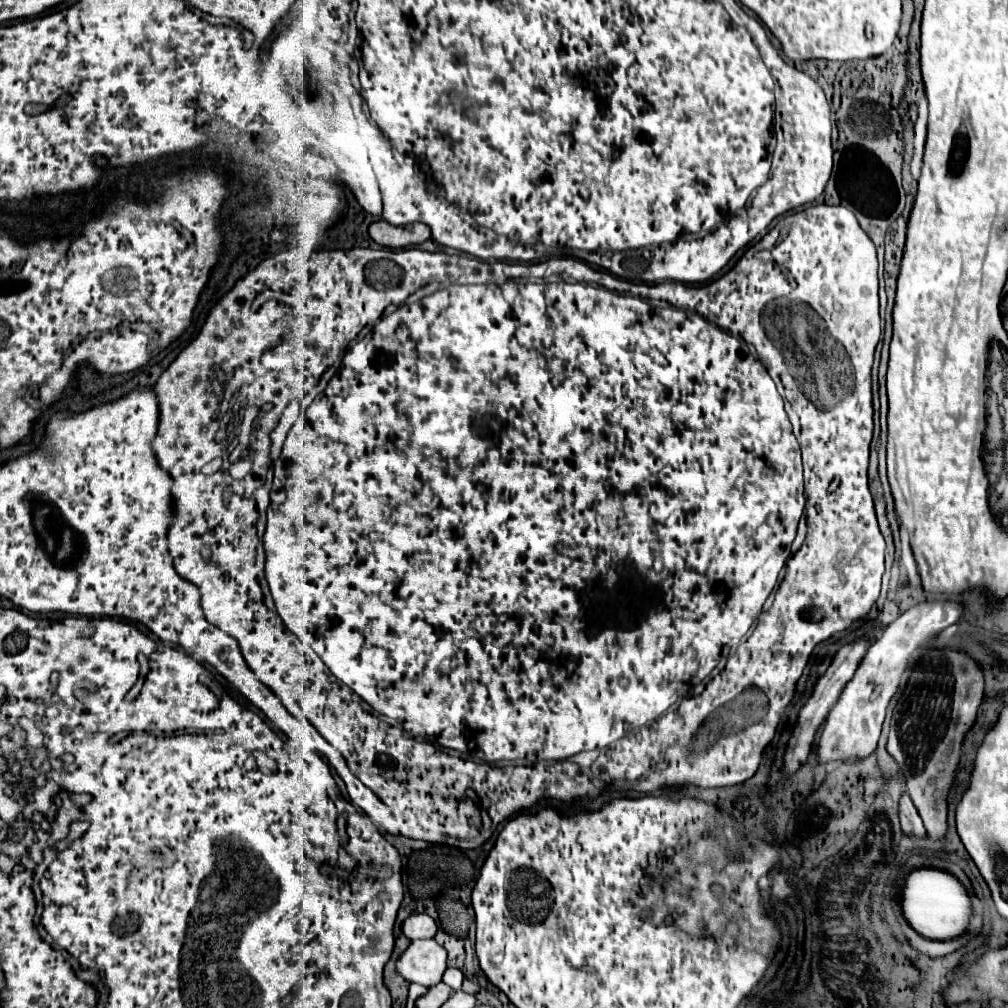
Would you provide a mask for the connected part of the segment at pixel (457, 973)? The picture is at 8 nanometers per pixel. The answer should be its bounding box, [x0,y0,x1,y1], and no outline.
[443,968,463,990]

